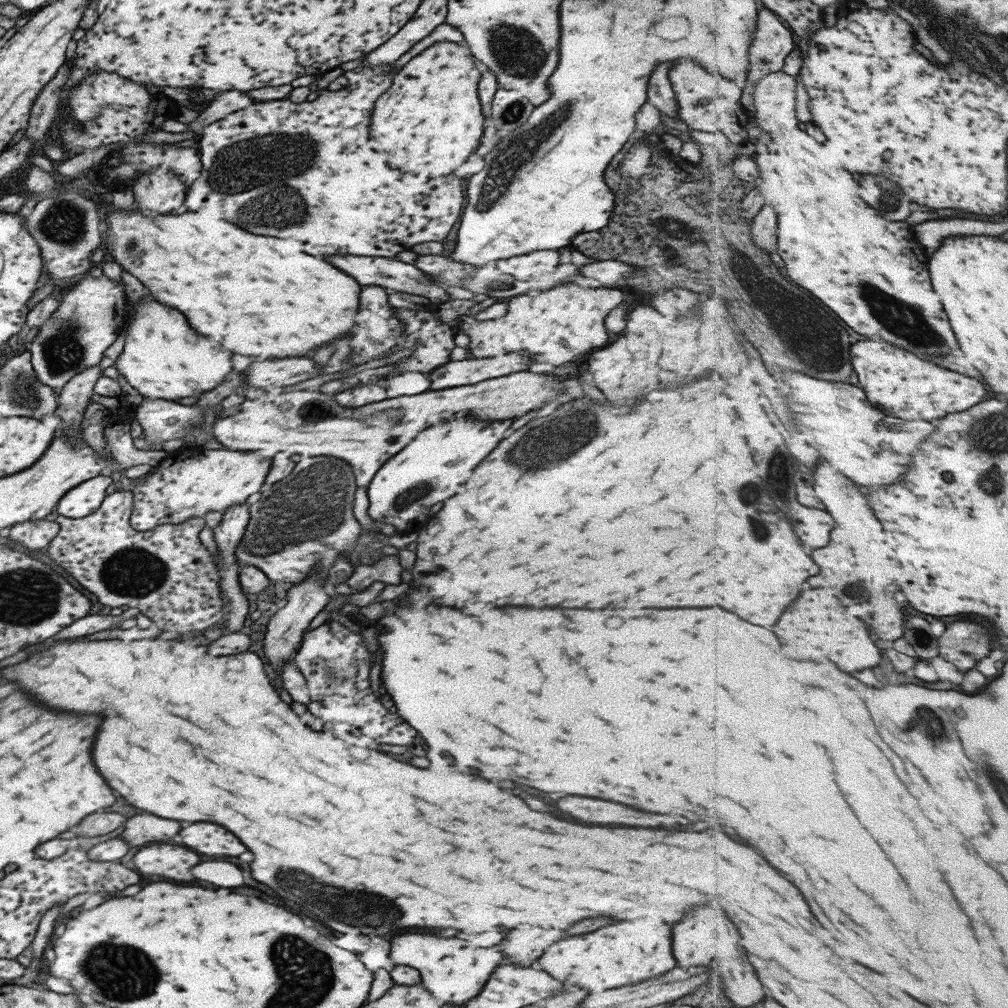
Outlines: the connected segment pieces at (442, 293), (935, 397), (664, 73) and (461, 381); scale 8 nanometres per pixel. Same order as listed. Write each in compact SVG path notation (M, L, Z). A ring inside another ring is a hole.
M351 254L332 255L326 258L330 264L334 264L336 268L357 280L361 285L383 286L387 290L414 294L416 296L425 296L430 302L441 304L448 300L448 294L445 286L435 284L433 280L429 280L422 270L419 270L417 264L409 264L400 261L400 259L386 258L383 256L354 256Z
M858 342L854 346L854 366L860 374L864 388L872 402L880 404L880 408L888 410L888 414L896 414L904 420L940 420L954 412L966 412L986 400L990 394L986 384L978 378L964 376L952 370L946 370L934 362L922 360L920 356L894 346L894 350L884 346L886 342Z
M674 60L662 61L655 66L648 81L647 101L656 106L660 112L679 119L675 94L669 81L669 70L675 63Z
M506 354L490 358L468 357L460 361L450 361L428 374L432 390L442 390L455 386L476 384L486 378L508 376L512 372L528 370L528 354Z

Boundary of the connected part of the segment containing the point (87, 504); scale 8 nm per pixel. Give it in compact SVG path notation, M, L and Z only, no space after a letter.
M98 475L70 489L60 498L56 512L65 517L84 518L92 514L106 498L106 490L112 478Z

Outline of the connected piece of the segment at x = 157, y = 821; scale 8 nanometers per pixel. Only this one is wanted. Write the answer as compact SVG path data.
M140 814L124 824L124 832L120 834L120 838L124 838L130 846L144 846L148 842L166 842L172 836L176 836L180 828L182 826L176 820Z

